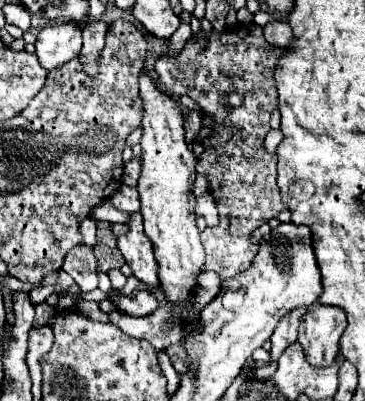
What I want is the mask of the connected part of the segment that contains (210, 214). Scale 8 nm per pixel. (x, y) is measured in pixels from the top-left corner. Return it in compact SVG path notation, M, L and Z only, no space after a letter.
M203 193L201 197L197 197L197 217L203 217L207 221L207 227L215 227L219 223L217 205L211 193Z

